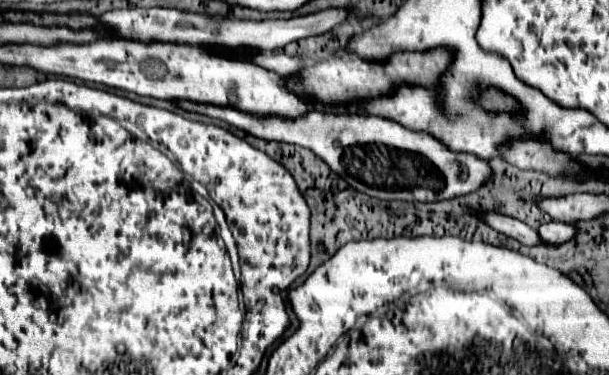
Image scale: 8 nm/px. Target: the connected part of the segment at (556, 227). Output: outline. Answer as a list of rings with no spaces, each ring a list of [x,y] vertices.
[[[547,222],[547,224],[541,224],[537,228],[537,234],[539,234],[541,242],[547,242],[547,244],[563,244],[569,238],[573,238],[575,228],[571,224],[565,224],[565,222]]]

